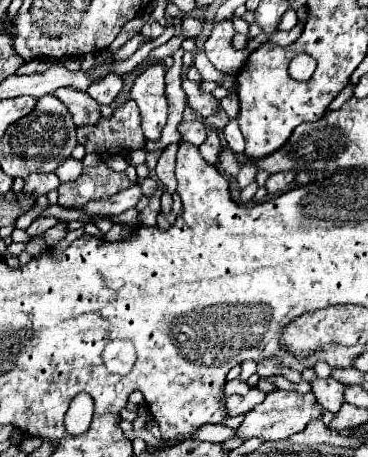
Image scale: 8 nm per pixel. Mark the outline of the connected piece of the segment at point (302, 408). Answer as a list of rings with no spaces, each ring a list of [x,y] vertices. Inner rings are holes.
[[[272,391],[266,395],[264,403],[254,407],[244,415],[244,421],[236,427],[236,437],[252,439],[260,437],[264,441],[280,441],[288,439],[290,435],[302,431],[310,421],[322,419],[322,405],[316,401],[312,393],[296,393],[296,391]]]

